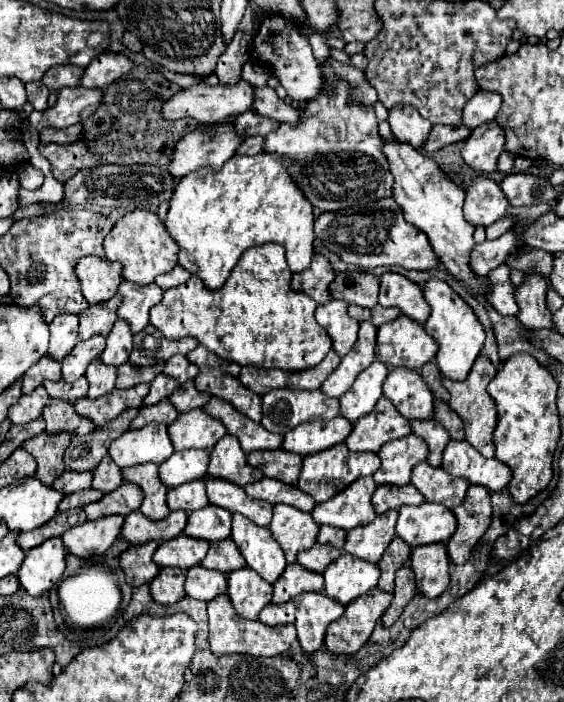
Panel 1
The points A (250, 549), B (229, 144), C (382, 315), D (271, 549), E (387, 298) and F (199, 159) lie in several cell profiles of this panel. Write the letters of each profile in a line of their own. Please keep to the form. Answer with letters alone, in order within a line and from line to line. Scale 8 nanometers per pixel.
A D
B F
C
E

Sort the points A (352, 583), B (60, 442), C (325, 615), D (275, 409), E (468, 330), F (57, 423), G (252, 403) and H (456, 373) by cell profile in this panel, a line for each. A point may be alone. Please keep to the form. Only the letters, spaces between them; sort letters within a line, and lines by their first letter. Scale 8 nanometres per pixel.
A
B
C
D
E H
F
G

